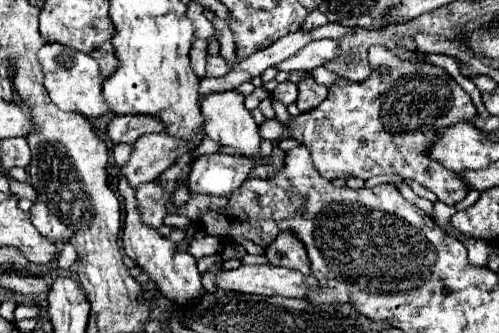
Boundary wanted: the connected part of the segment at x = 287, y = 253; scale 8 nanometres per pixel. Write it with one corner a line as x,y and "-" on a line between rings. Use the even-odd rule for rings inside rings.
282,233
282,237
278,237
278,241
266,249
266,257
272,265
296,269
304,275
310,275
310,261
306,257
306,251
292,233

